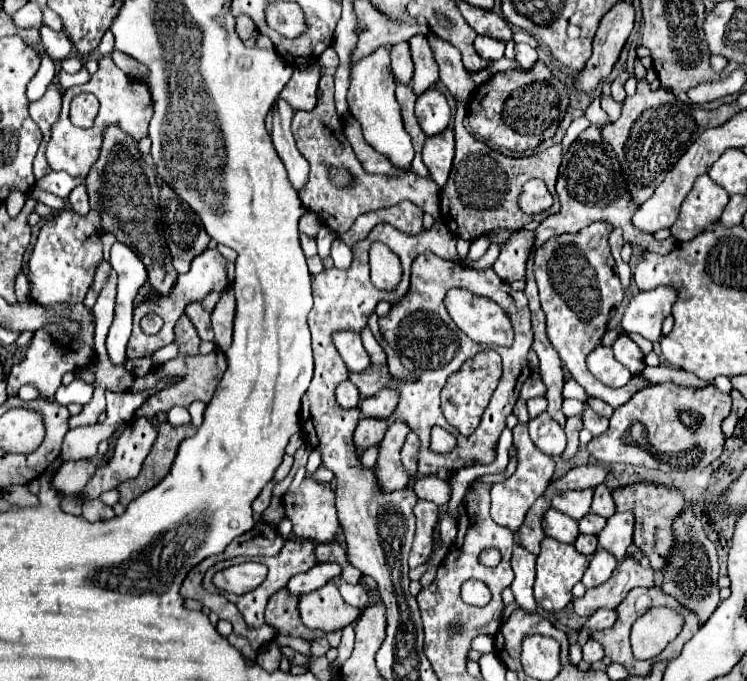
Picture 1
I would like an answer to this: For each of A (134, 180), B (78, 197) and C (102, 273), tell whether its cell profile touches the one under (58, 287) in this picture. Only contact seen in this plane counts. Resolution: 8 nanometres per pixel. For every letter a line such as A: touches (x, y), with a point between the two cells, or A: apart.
A: touches (99, 218)
B: touches (78, 213)
C: touches (94, 272)

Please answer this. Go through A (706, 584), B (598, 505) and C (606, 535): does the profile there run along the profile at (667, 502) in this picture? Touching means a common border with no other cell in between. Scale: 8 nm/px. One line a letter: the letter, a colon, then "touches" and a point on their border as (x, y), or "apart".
A: touches (672, 536)
B: touches (613, 499)
C: touches (634, 521)

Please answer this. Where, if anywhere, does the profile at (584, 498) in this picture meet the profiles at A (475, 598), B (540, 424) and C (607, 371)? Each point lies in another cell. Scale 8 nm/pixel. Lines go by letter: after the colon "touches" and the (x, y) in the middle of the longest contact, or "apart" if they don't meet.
A: apart
B: apart
C: apart

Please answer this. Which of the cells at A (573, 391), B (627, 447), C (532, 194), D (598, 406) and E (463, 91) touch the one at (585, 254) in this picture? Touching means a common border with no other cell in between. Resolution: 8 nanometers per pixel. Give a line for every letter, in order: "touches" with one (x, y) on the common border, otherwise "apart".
A: touches (579, 384)
B: touches (632, 396)
C: apart
D: touches (602, 399)
E: apart

